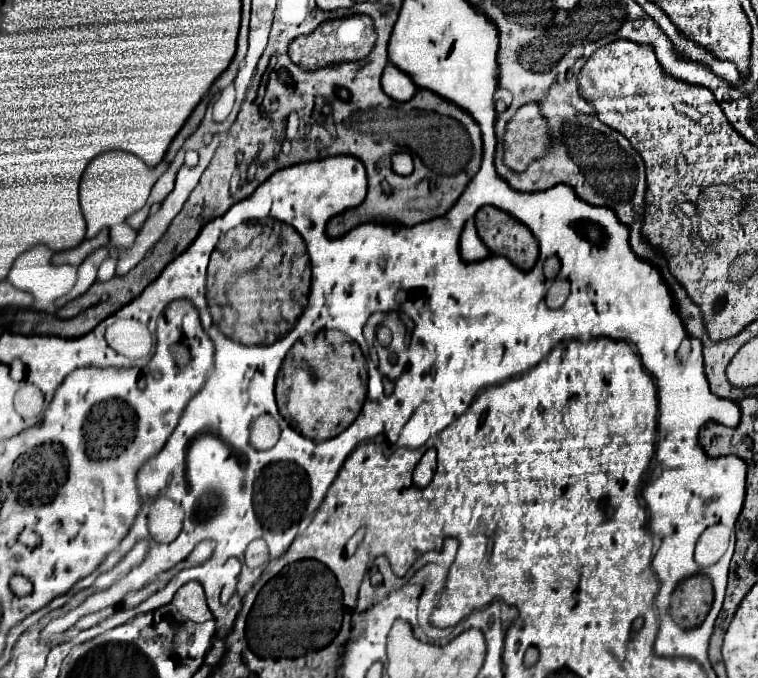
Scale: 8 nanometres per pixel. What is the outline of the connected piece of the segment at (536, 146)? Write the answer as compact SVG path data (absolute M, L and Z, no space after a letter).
M538 102L528 103L516 112L508 122L504 162L516 172L524 172L534 160L546 156L552 140L548 132L548 120L541 116Z

